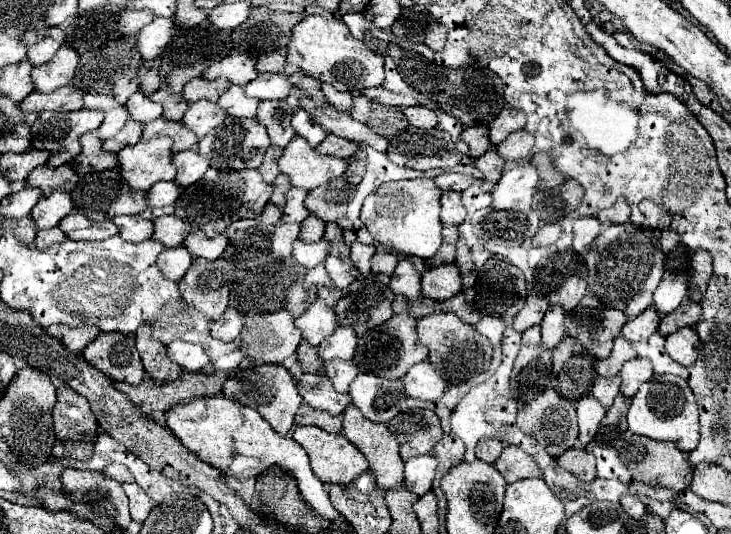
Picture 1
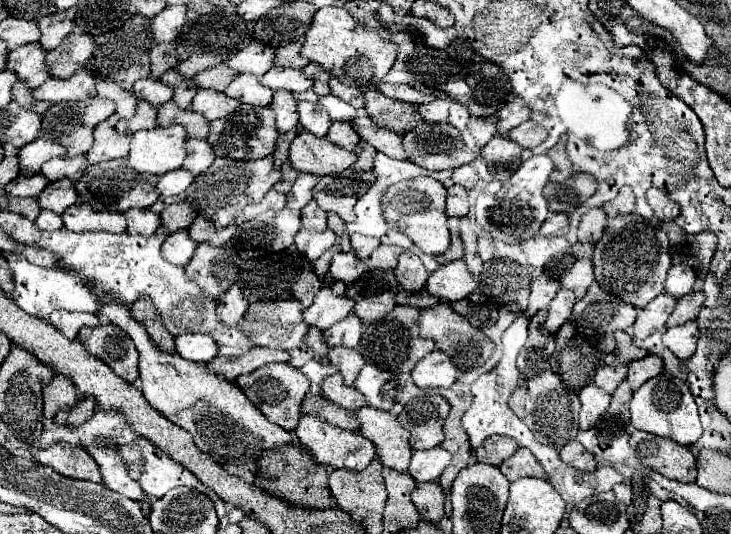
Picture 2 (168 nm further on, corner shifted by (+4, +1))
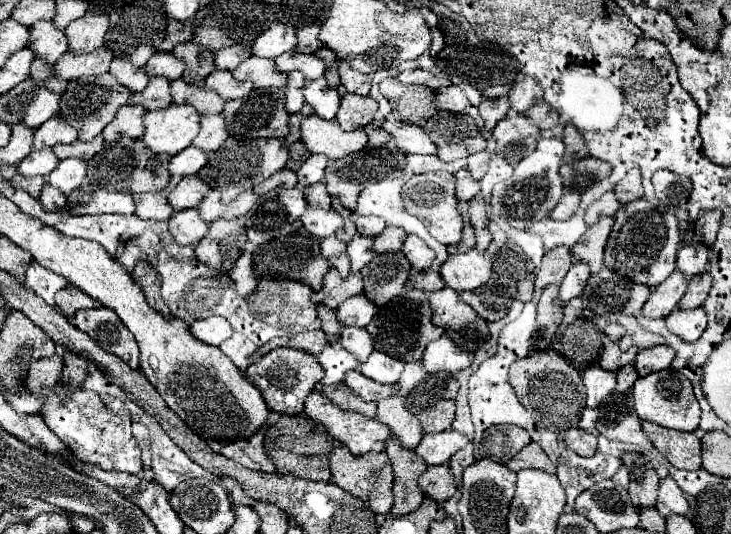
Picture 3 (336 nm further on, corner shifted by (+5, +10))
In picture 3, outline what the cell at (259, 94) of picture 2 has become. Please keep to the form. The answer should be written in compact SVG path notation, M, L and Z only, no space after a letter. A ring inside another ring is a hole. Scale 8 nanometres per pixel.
M251 56L233 70L233 78L249 80L257 88L283 88L287 82L287 74L275 70L275 62L269 58Z

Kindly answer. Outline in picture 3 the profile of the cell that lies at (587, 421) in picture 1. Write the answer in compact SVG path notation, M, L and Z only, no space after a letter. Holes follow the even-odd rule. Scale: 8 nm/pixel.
M591 366L583 372L583 384L587 388L587 408L597 408L605 396L615 388L615 374L603 370L601 366Z

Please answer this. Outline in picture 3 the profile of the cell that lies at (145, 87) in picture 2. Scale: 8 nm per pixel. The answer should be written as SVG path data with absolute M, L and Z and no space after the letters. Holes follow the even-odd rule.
M163 52L163 54L153 54L153 58L149 58L143 70L149 78L165 76L169 82L175 82L183 74L183 64L177 58L173 58L171 52Z

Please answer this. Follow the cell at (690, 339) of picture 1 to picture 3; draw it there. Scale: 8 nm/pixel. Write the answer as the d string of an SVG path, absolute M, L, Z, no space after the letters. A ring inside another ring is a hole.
M703 308L673 310L665 318L665 322L667 322L669 332L673 332L677 338L681 338L683 342L695 342L707 326L707 316L705 316Z

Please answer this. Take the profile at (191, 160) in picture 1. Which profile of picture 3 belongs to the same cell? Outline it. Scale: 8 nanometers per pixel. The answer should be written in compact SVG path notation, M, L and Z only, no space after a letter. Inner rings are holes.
M213 114L213 116L203 116L201 118L201 130L197 138L193 140L193 146L205 152L215 152L221 148L221 144L227 140L227 130L225 130L225 120L223 114Z

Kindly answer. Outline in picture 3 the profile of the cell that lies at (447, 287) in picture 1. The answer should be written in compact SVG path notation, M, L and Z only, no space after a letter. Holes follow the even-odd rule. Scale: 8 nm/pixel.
M475 248L465 254L453 254L443 262L439 270L443 282L457 290L475 290L487 282L491 276L491 262L485 260Z

